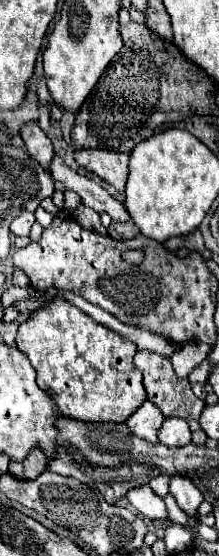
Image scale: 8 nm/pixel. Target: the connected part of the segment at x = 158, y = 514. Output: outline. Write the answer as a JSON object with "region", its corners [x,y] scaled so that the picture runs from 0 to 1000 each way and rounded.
{"region":[[[616,874],[616,878],[598,878],[571,888],[571,896],[598,903],[598,910],[626,921],[644,921],[653,928],[671,928],[680,935],[763,932],[763,917],[753,917],[744,896],[726,896],[717,888],[699,888],[680,874]]]}

